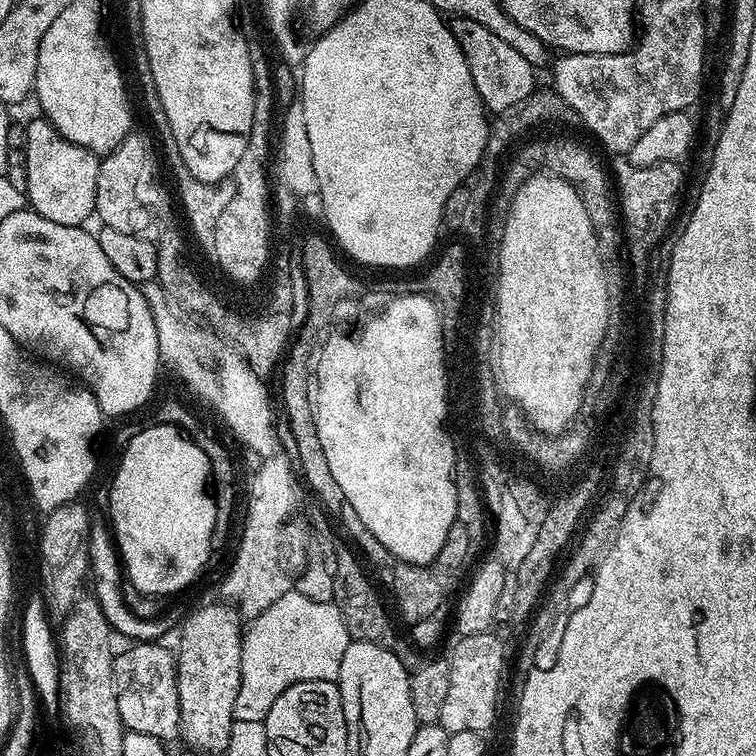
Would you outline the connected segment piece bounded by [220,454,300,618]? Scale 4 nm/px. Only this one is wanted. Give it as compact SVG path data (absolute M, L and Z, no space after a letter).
M284 454L263 460L259 466L250 484L236 557L233 558L232 569L220 588L221 594L224 595L221 597L238 606L238 611L244 618L259 616L278 598L290 591L278 568L278 526L286 514L294 511L300 482L294 467Z

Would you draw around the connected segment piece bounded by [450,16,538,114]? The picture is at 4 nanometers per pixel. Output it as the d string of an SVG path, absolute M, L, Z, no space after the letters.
M451 17L450 27L462 54L466 58L466 66L470 66L470 78L478 90L480 100L485 109L492 114L508 114L519 109L520 104L538 87L537 69L532 67L522 54L517 54L497 38L486 26L478 26L478 22L470 22L470 18Z

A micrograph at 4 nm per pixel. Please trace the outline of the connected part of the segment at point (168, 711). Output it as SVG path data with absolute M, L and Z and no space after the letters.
M136 642L124 653L115 657L116 693L118 714L129 732L150 734L161 742L180 736L180 707L176 658L173 649L163 648L160 642Z

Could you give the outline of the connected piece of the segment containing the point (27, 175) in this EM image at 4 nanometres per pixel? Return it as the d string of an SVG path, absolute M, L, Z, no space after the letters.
M48 120L30 121L24 132L23 187L31 211L42 214L42 218L50 218L50 222L58 222L58 226L87 225L96 211L100 162L97 153L67 140Z

